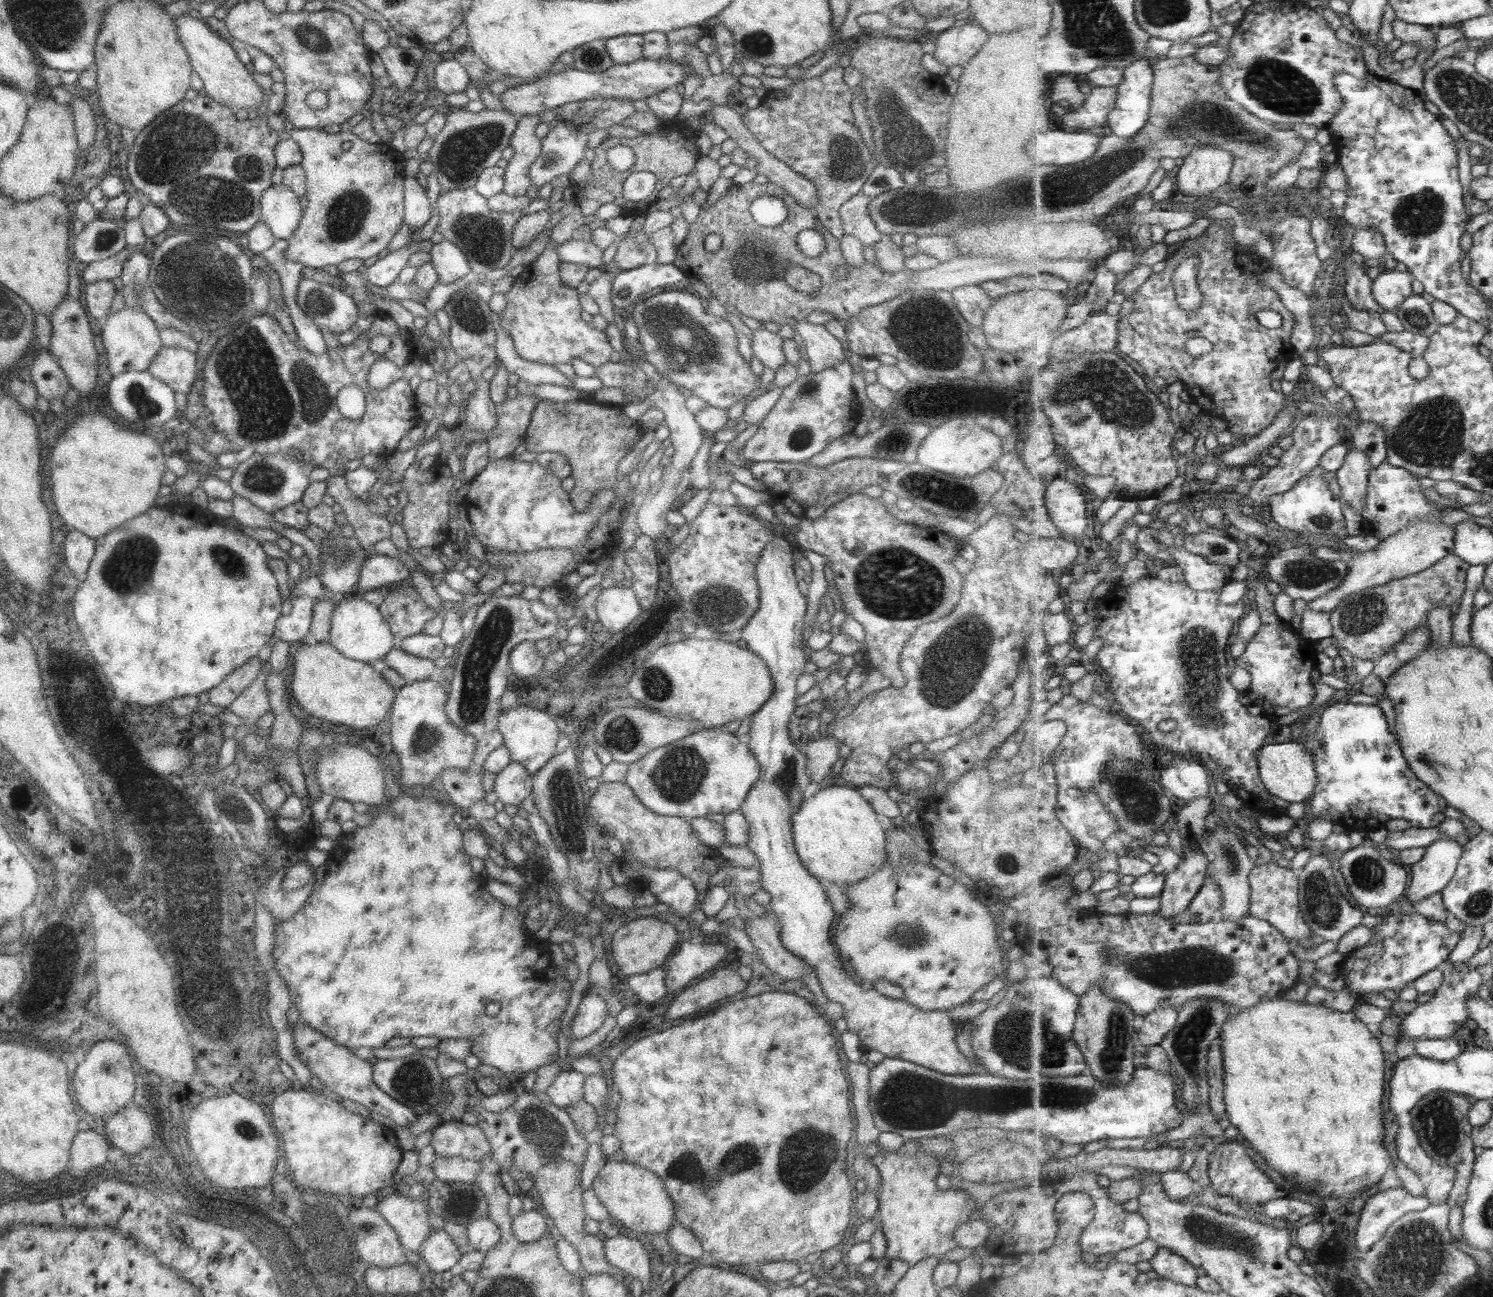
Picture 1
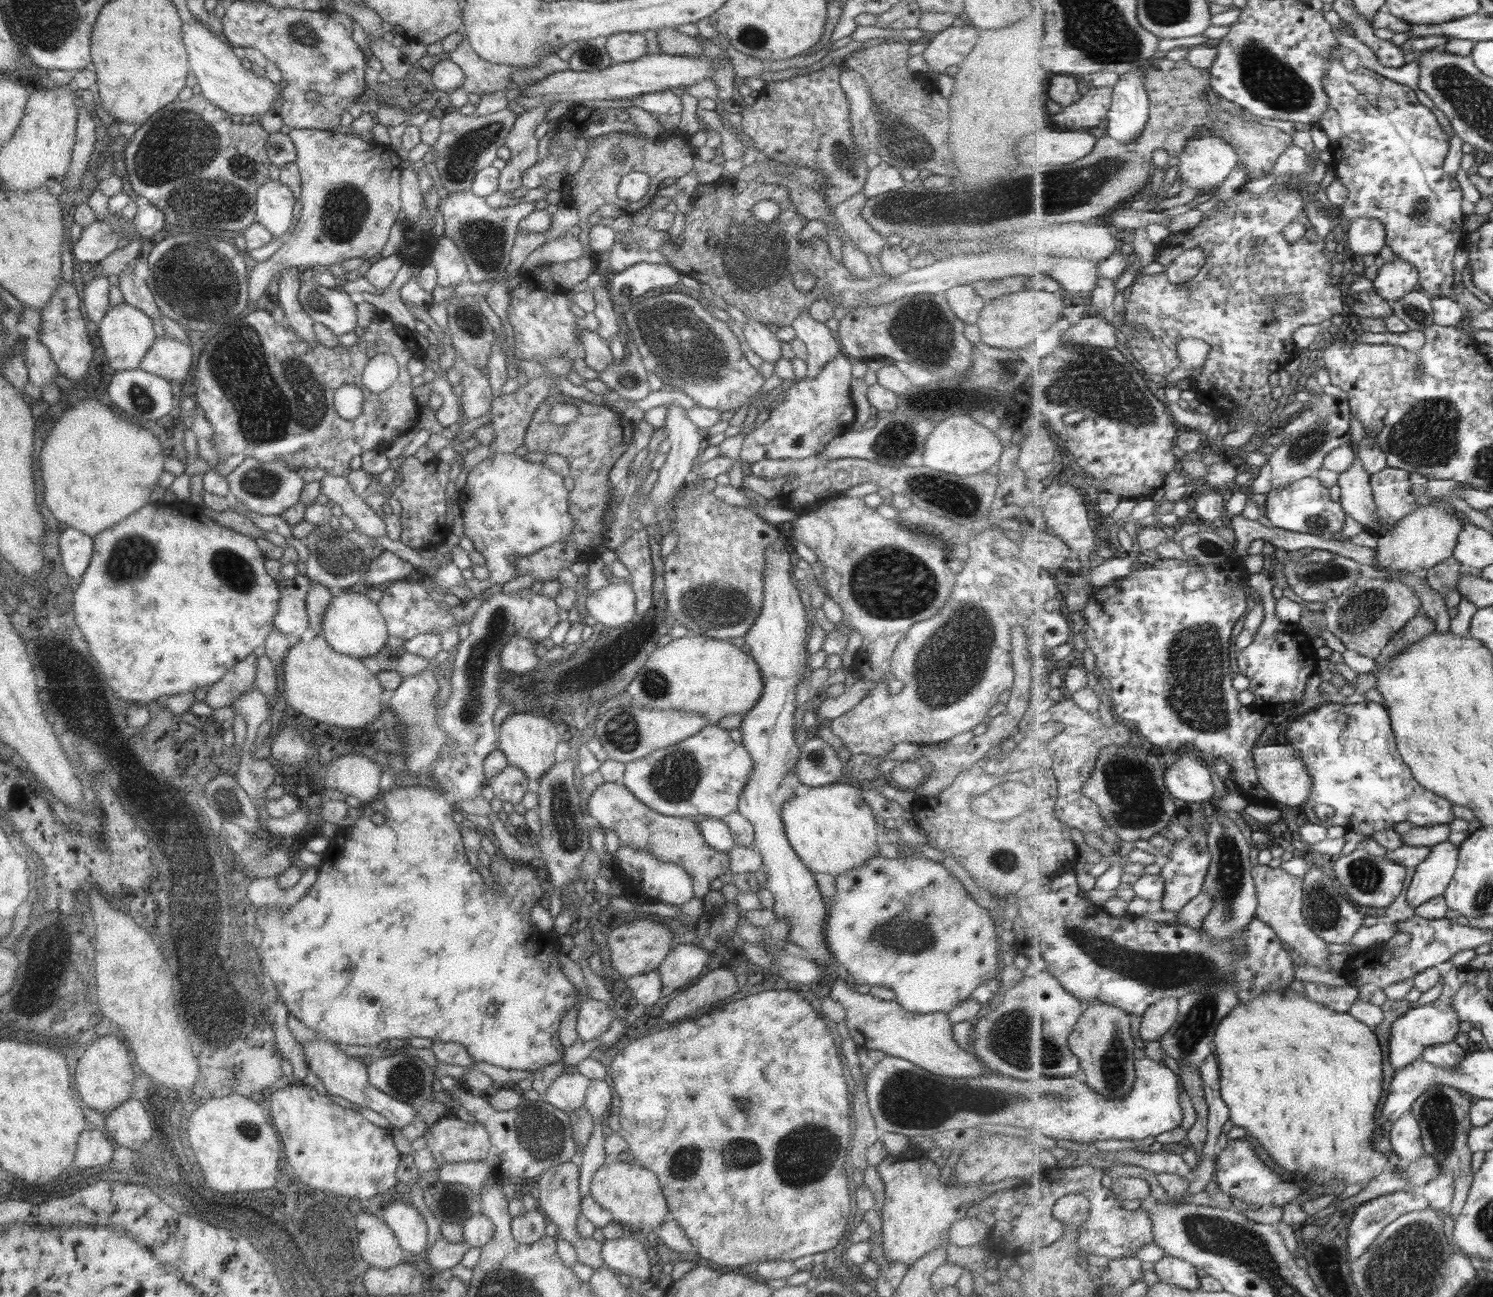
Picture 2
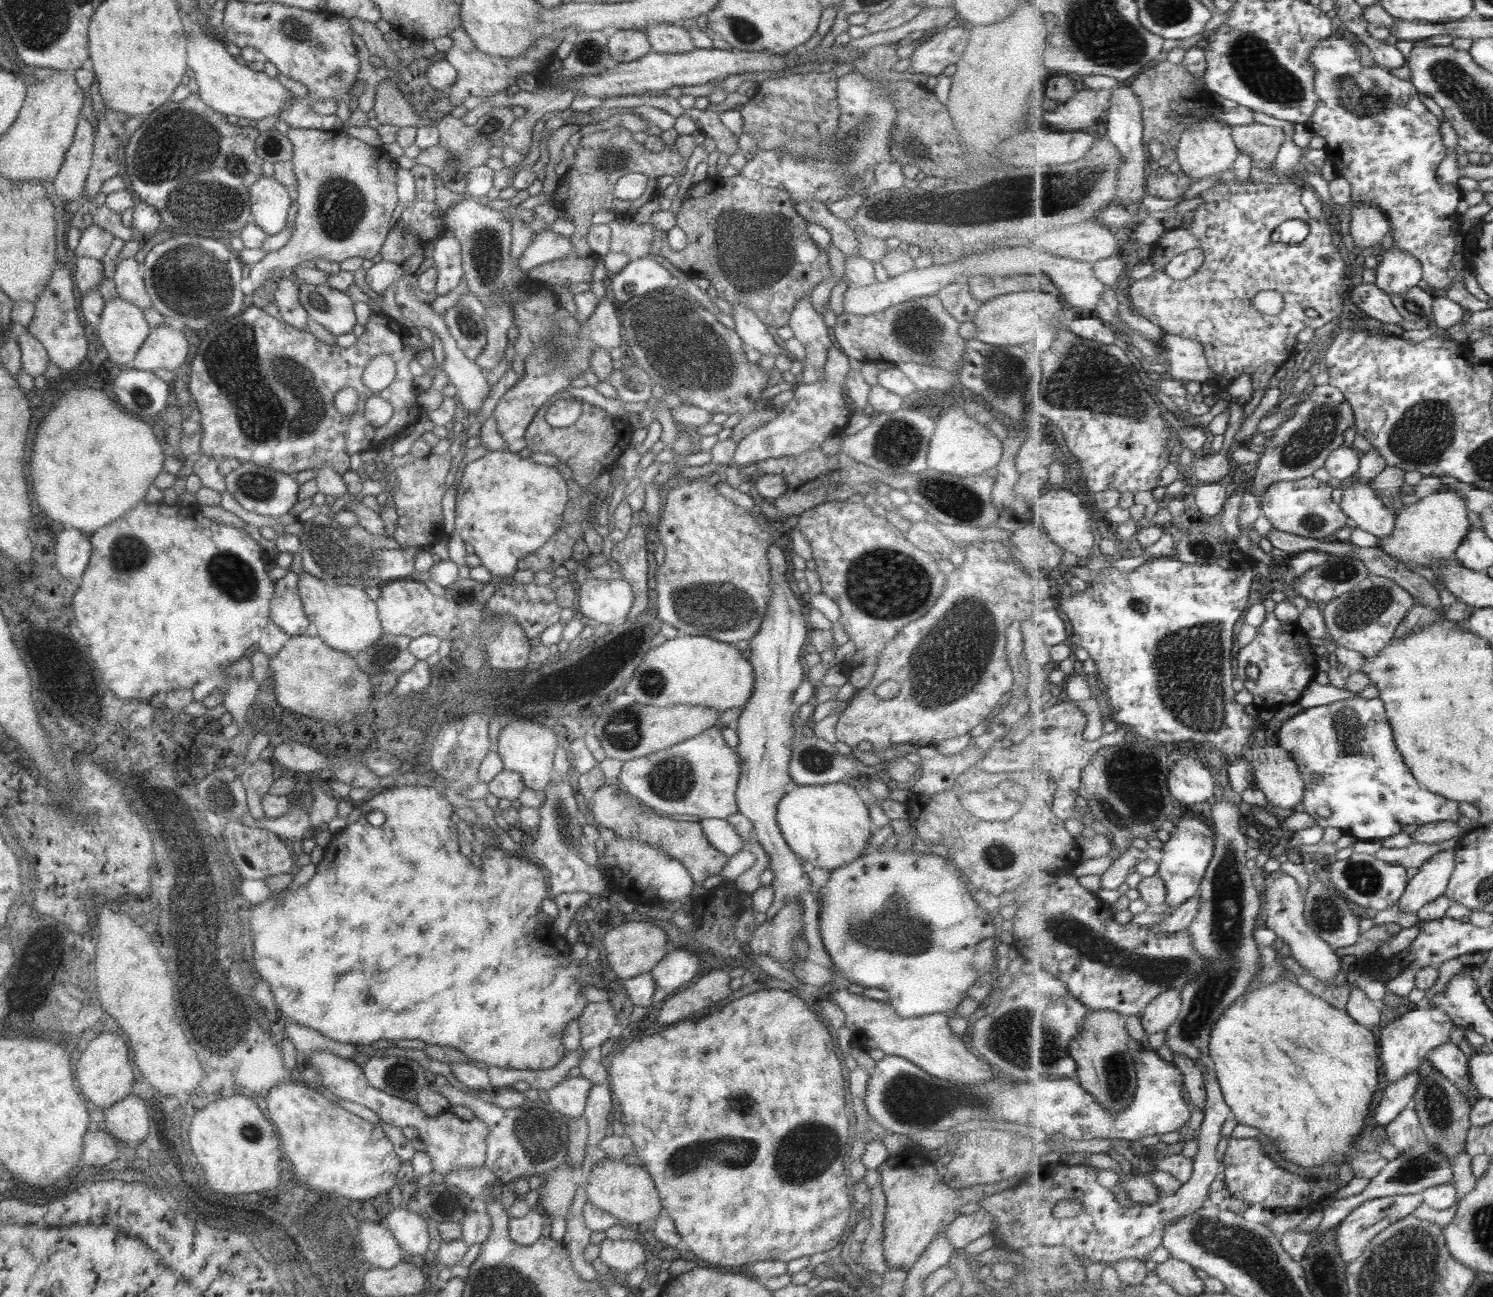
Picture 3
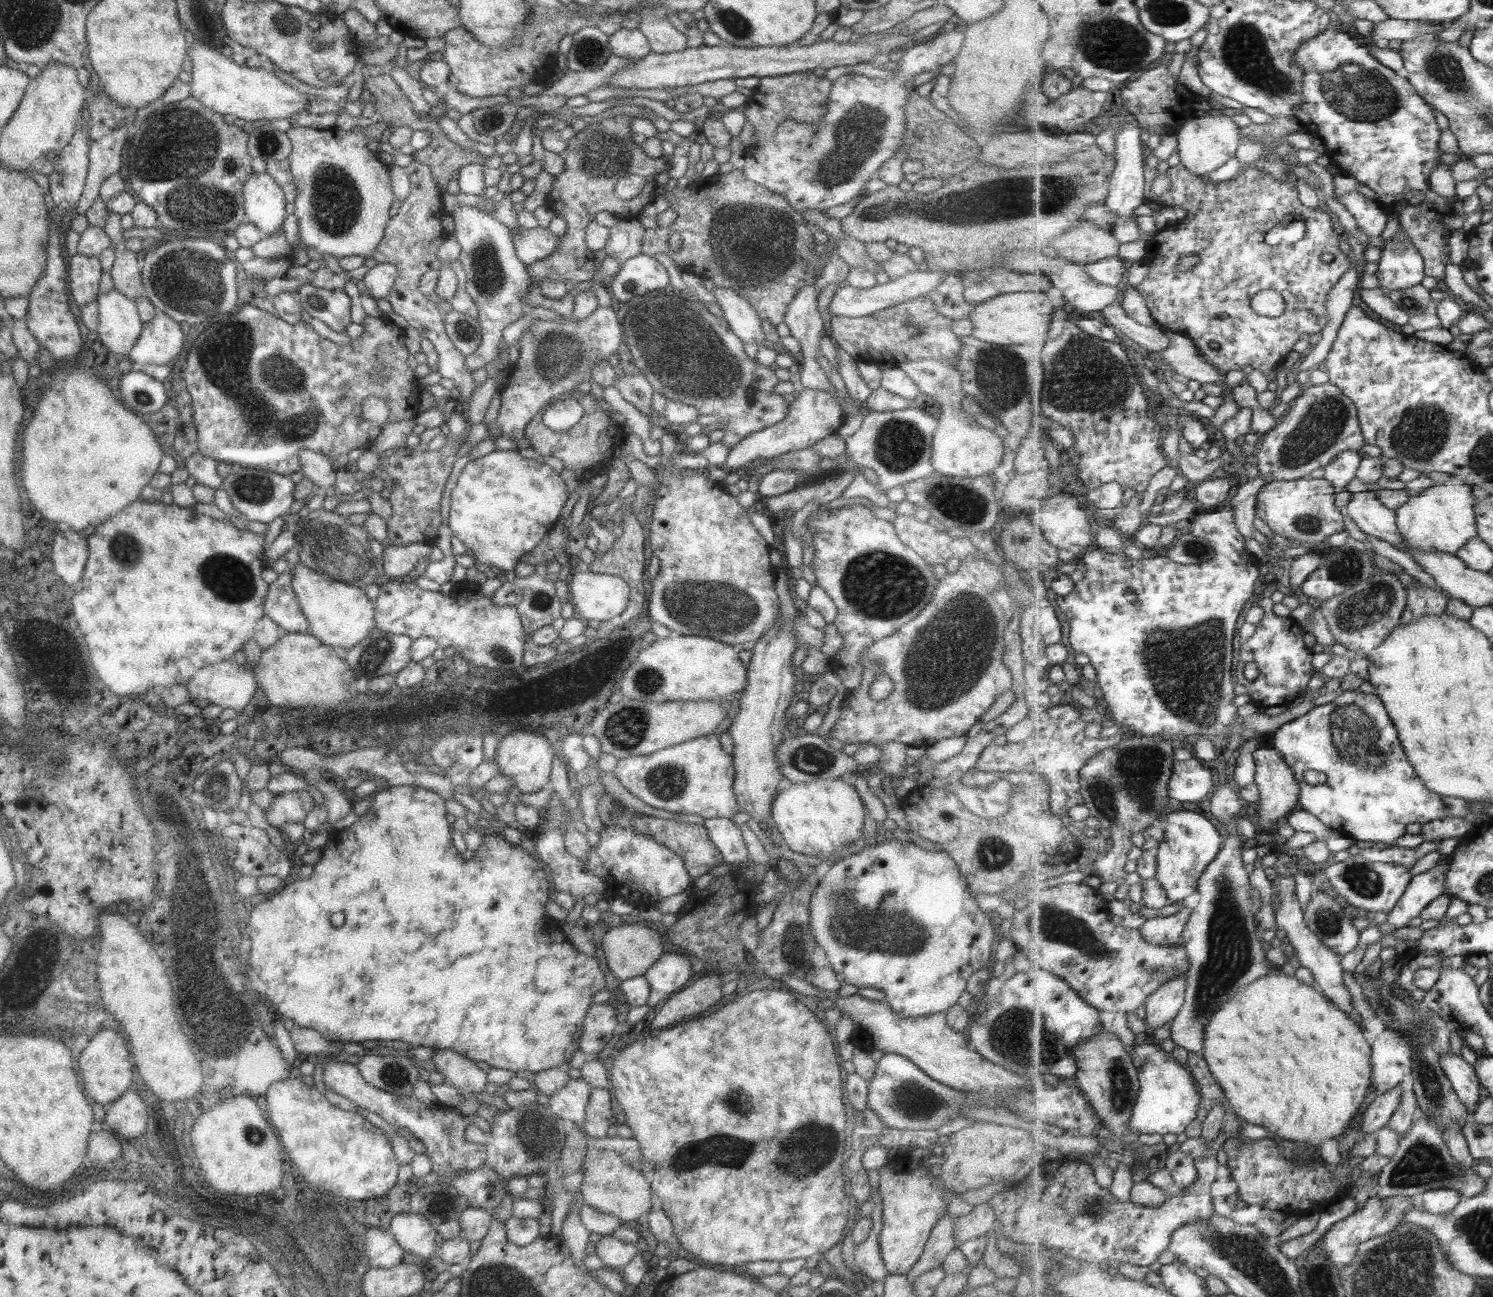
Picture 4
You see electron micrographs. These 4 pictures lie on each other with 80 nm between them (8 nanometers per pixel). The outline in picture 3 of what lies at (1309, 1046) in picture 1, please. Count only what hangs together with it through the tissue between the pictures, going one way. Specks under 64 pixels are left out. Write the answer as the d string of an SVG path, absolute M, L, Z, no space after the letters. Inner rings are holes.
M1287 979L1247 992L1226 1010L1214 1024L1207 1060L1213 1065L1224 1099L1233 1109L1235 1118L1273 1140L1282 1157L1308 1168L1309 1173L1321 1170L1335 1158L1338 1164L1348 1164L1355 1177L1371 1180L1390 1160L1378 1152L1353 1152L1351 1147L1367 1126L1367 1116L1381 1084L1376 1039L1372 1030L1359 1024L1347 1011L1333 1007L1298 982Z

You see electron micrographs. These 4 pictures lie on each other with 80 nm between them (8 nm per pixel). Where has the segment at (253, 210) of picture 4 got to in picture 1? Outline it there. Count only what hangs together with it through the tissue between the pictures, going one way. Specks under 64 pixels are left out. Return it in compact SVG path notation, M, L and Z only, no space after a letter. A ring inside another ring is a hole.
M279 184L265 190L259 202L259 220L276 239L289 239L302 219L299 197L286 186Z

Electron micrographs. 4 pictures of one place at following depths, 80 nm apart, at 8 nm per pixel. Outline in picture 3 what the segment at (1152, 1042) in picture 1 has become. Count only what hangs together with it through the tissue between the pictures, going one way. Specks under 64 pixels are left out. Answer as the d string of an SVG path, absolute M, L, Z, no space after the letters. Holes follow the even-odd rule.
M1179 989L1169 990L1167 993L1157 996L1157 999L1153 1000L1144 1010L1141 1017L1146 1037L1166 1031L1173 1026L1179 1018L1182 1006L1182 991Z

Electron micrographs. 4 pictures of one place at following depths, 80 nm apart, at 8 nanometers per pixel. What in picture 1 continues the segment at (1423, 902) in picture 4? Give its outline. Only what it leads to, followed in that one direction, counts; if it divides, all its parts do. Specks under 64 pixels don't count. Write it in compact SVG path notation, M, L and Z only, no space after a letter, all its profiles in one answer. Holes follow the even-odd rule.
M1448 837L1440 838L1426 847L1424 857L1417 864L1409 866L1411 884L1406 897L1412 904L1440 893L1452 881L1464 853L1464 846Z

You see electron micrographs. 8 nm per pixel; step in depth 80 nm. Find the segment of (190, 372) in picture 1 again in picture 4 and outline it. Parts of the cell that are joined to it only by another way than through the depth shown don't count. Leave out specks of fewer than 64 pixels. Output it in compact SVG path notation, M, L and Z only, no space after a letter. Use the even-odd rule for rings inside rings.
M157 312L149 321L142 323L136 343L131 347L128 358L135 368L145 364L172 366L183 348L183 335L179 323Z

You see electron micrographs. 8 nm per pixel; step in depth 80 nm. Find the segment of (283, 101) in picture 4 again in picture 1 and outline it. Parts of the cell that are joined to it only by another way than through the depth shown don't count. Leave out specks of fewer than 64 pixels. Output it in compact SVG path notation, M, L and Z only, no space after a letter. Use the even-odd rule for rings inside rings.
M192 12L176 16L175 23L179 43L185 50L191 70L201 79L207 98L221 106L227 106L231 111L245 109L249 112L249 108L258 108L263 99L262 89L237 59L236 51Z

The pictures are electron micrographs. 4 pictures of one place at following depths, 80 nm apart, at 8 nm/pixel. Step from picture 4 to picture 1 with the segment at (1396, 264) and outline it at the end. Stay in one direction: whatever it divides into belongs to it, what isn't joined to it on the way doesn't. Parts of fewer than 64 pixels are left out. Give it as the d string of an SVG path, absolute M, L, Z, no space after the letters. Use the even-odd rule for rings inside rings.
M1402 265L1391 270L1381 269L1372 286L1374 297L1384 310L1396 310L1413 294L1413 279L1414 276Z

